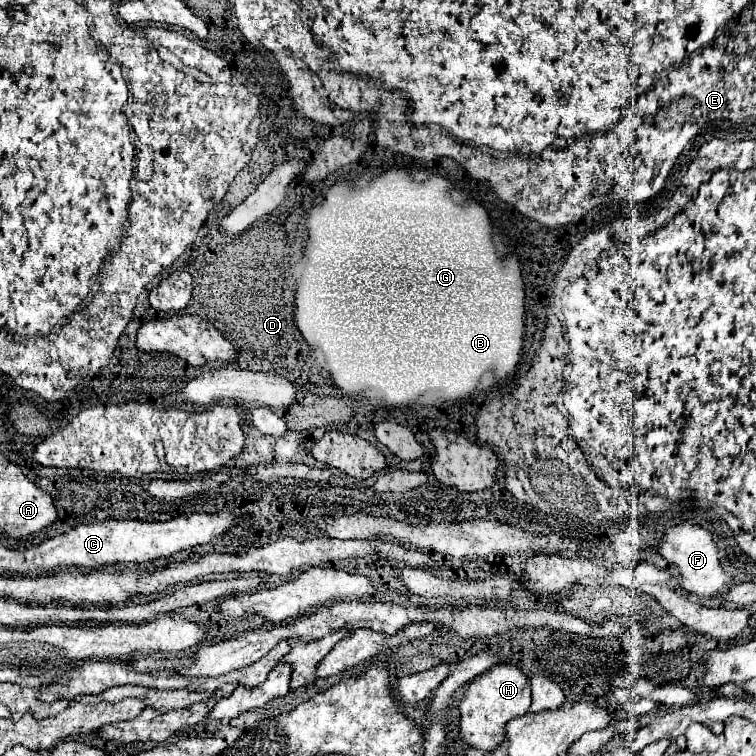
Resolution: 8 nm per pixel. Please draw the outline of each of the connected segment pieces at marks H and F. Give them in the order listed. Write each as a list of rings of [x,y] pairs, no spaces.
[[[497,664],[485,674],[477,676],[459,702],[461,740],[477,750],[495,750],[505,740],[505,724],[513,718],[525,716],[529,712],[529,706],[529,678],[513,664]]]
[[[681,524],[669,528],[663,538],[653,542],[655,550],[671,564],[677,566],[679,572],[679,584],[689,590],[695,596],[721,596],[729,590],[729,584],[733,578],[725,574],[721,562],[719,562],[719,550],[713,540],[713,534],[697,524]]]

